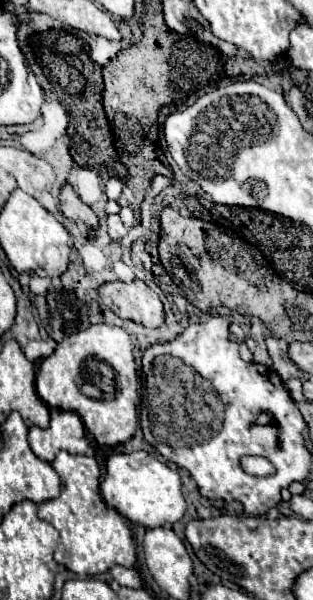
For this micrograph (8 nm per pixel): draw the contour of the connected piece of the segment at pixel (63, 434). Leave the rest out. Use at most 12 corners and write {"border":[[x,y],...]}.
{"border":[[51,409],[47,429],[29,429],[29,447],[47,463],[59,451],[85,453],[77,413]]}

